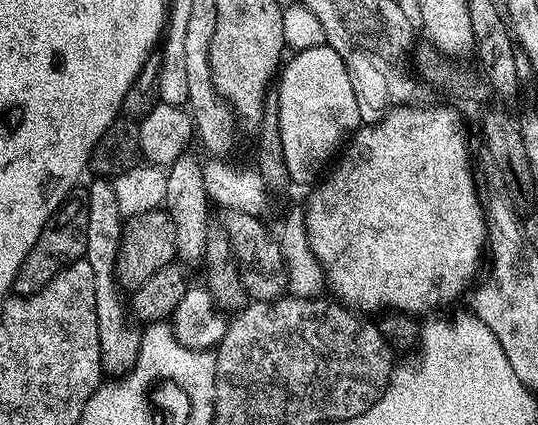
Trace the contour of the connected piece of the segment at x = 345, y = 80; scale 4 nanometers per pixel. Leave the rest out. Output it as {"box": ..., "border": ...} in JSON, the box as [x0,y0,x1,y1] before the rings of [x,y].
{"box":[276,43,363,182],"border":[[[319,43],[311,49],[299,49],[291,57],[294,58],[290,62],[287,60],[281,70],[276,90],[284,163],[291,182],[313,182],[323,172],[322,164],[343,148],[347,138],[363,122],[360,107],[356,107],[356,91],[352,87],[348,67],[332,46]]]}

